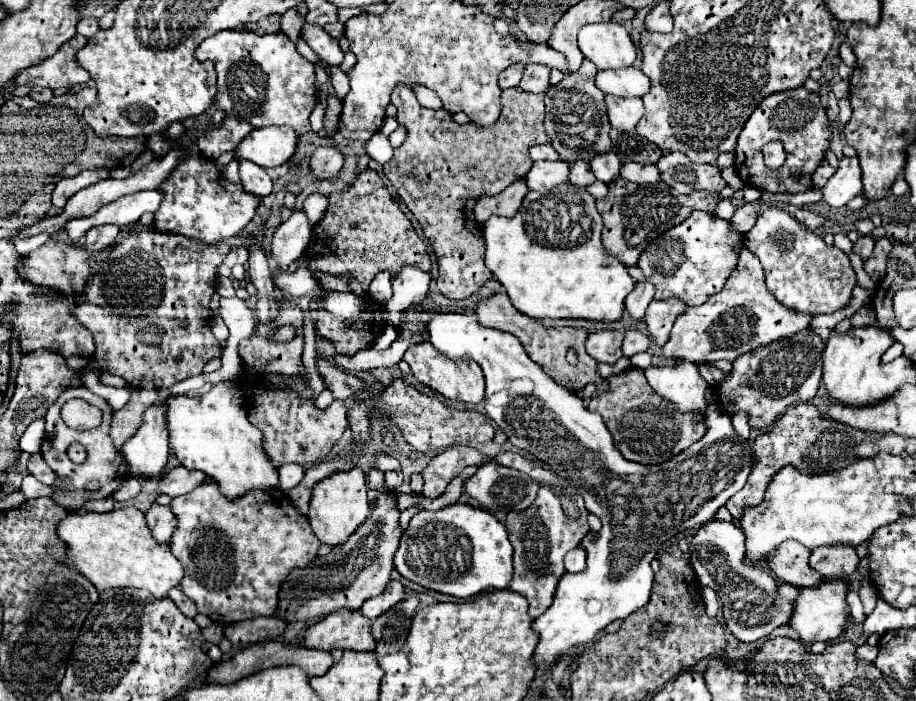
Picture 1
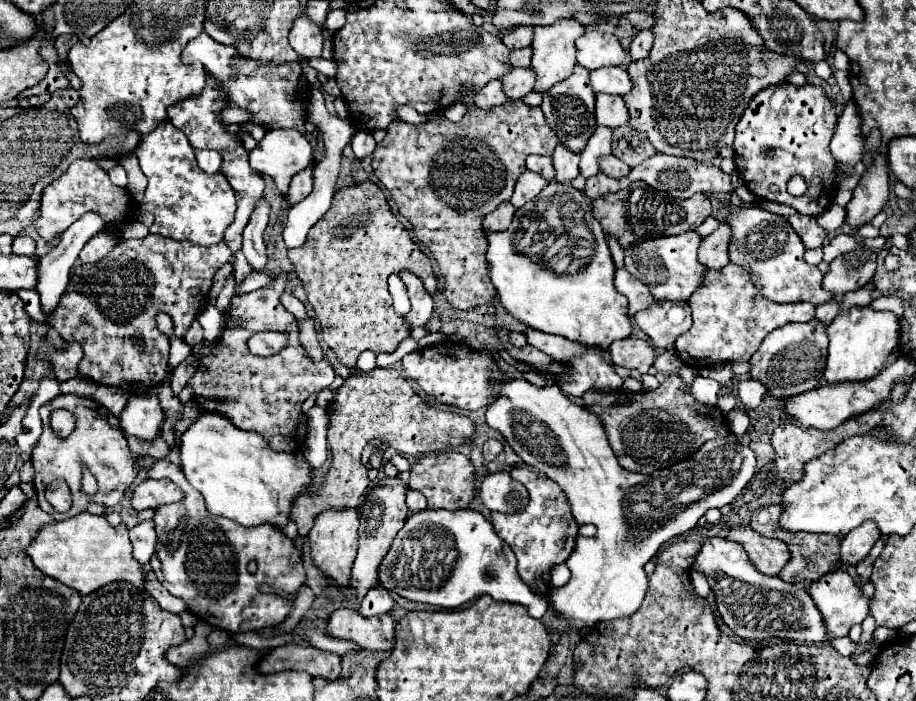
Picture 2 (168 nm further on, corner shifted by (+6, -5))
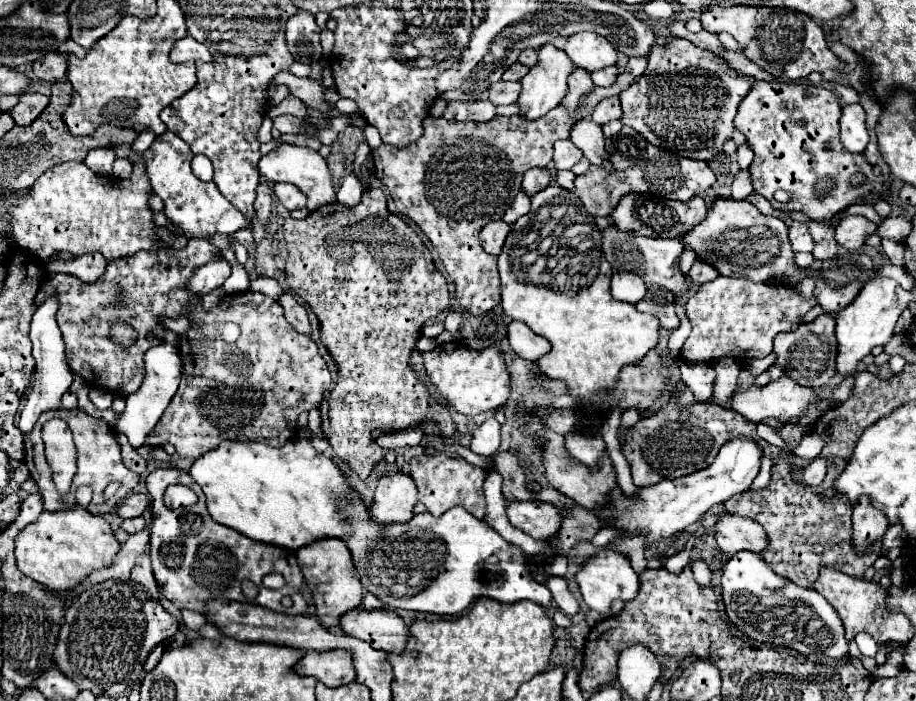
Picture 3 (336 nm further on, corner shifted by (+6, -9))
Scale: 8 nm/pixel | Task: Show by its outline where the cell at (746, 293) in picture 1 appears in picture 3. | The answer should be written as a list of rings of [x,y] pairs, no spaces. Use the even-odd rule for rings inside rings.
[[[716,277],[714,281],[704,283],[686,303],[692,333],[680,355],[692,363],[708,363],[728,355],[738,361],[766,357],[772,353],[774,337],[782,331],[794,331],[800,325],[800,317],[814,305],[814,299],[800,297],[792,287]]]

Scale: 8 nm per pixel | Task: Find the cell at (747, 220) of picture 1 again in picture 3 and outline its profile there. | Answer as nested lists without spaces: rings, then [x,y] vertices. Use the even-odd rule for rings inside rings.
[[[694,261],[692,269],[686,275],[686,279],[694,285],[704,285],[706,281],[712,281],[716,277],[718,277],[718,271],[714,271],[714,267],[710,267],[706,263],[698,263],[698,261]]]

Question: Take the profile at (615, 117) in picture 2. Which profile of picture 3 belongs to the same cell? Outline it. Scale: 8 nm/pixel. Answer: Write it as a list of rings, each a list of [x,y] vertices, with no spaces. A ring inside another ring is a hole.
[[[608,97],[602,103],[598,103],[598,107],[592,113],[592,119],[600,125],[612,121],[612,119],[620,119],[622,117],[622,109],[620,109],[620,99],[618,97]]]

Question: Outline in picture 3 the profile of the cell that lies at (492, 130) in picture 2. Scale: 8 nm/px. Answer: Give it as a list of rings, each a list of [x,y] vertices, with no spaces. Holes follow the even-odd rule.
[[[630,59],[624,73],[618,75],[618,79],[612,83],[612,87],[598,89],[594,87],[590,95],[582,97],[578,101],[578,109],[572,113],[566,107],[556,107],[554,111],[546,113],[538,121],[526,121],[518,115],[514,117],[494,117],[490,123],[452,123],[442,117],[426,117],[424,119],[424,135],[416,141],[410,143],[408,147],[394,147],[382,143],[378,149],[374,149],[374,173],[376,177],[386,185],[388,193],[394,199],[394,205],[400,215],[410,217],[432,241],[432,245],[438,249],[438,255],[448,271],[448,275],[456,283],[456,301],[472,315],[482,315],[490,309],[494,309],[500,303],[500,277],[498,277],[498,267],[496,267],[496,257],[486,255],[480,245],[478,233],[482,227],[490,221],[502,219],[504,211],[510,207],[514,197],[520,193],[520,183],[526,173],[526,169],[532,167],[548,167],[552,161],[552,147],[558,139],[568,139],[572,125],[582,119],[592,115],[594,107],[612,95],[620,95],[636,77],[642,75],[646,69],[648,59]]]

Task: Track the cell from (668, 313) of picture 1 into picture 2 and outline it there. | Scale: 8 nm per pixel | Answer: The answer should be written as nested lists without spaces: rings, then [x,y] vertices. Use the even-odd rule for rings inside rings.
[[[654,303],[634,317],[636,325],[650,337],[652,345],[670,351],[678,335],[690,329],[692,317],[686,303]]]

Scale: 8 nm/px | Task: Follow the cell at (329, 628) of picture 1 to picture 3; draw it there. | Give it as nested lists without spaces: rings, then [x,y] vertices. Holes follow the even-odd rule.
[[[354,609],[342,615],[340,627],[346,635],[370,643],[372,649],[384,649],[386,653],[402,653],[410,631],[406,623],[392,609]]]

